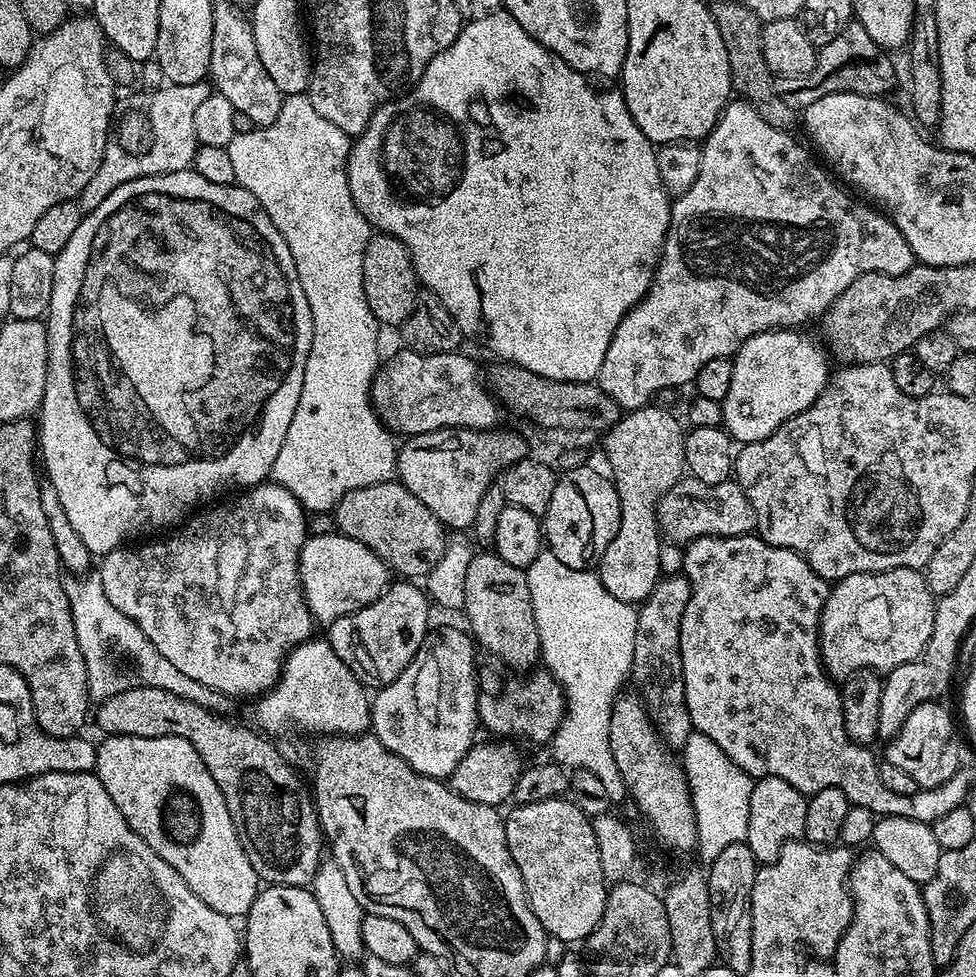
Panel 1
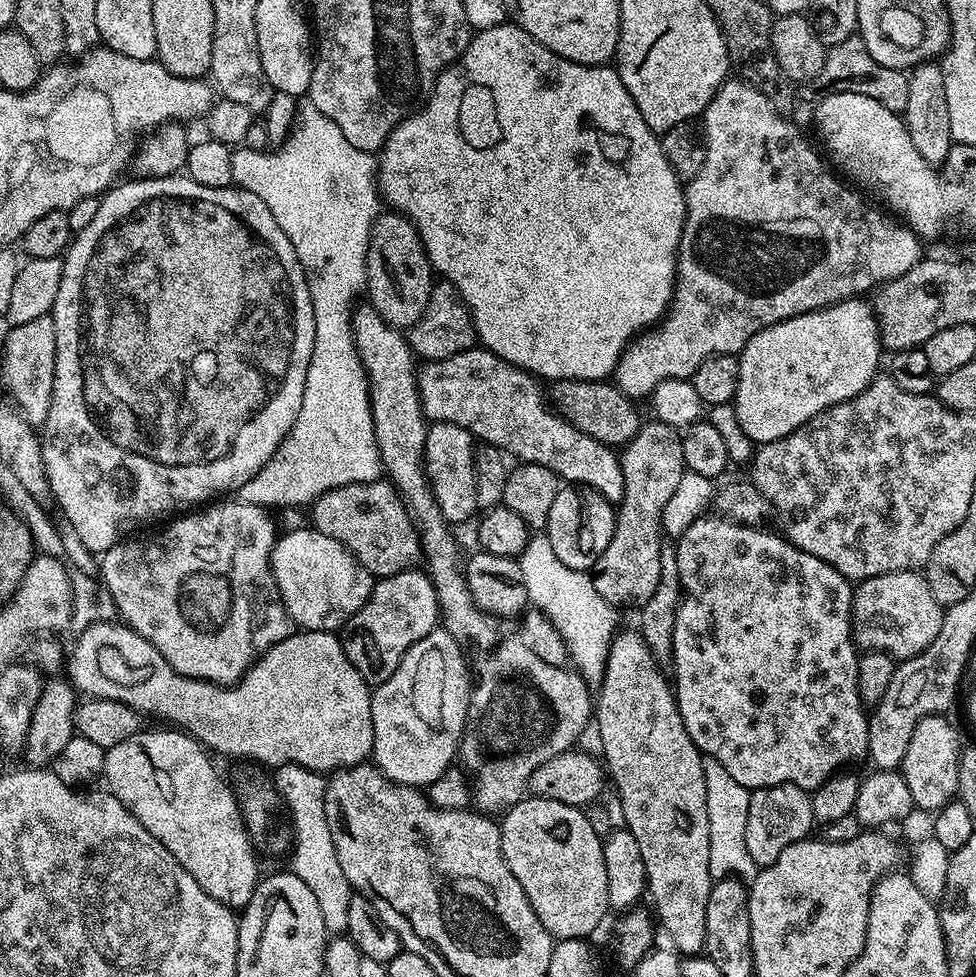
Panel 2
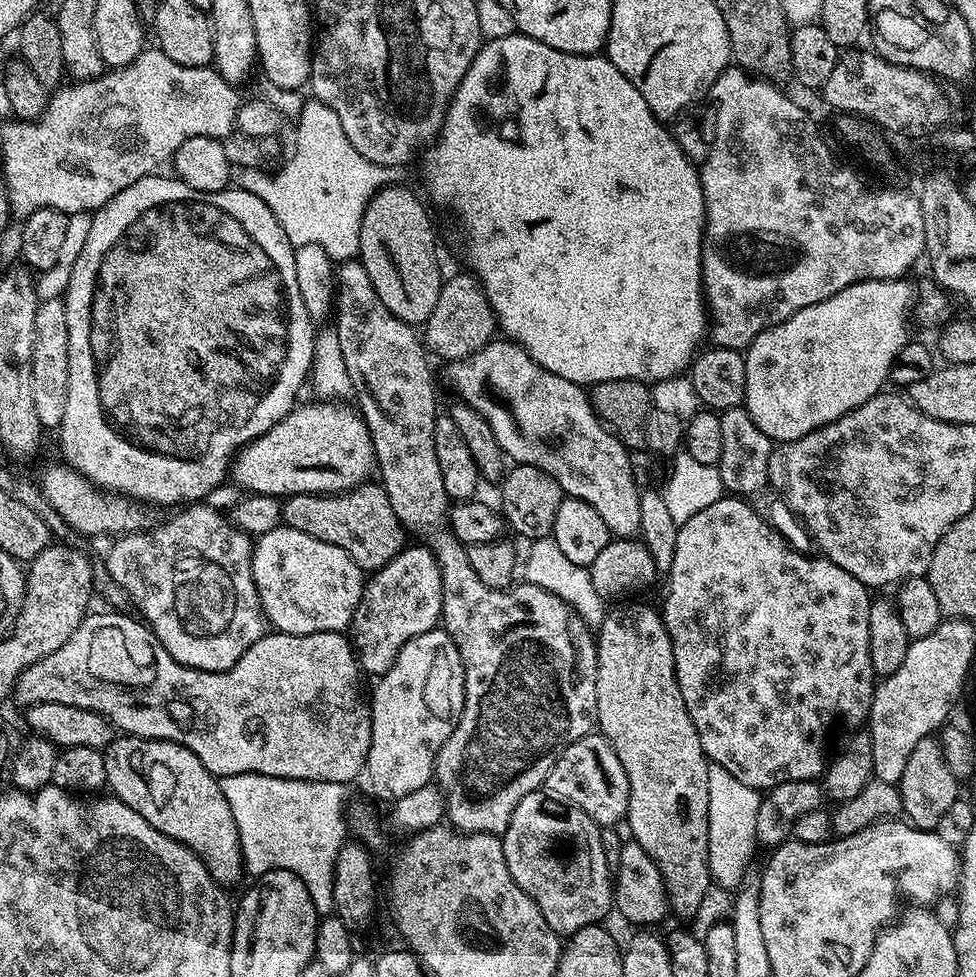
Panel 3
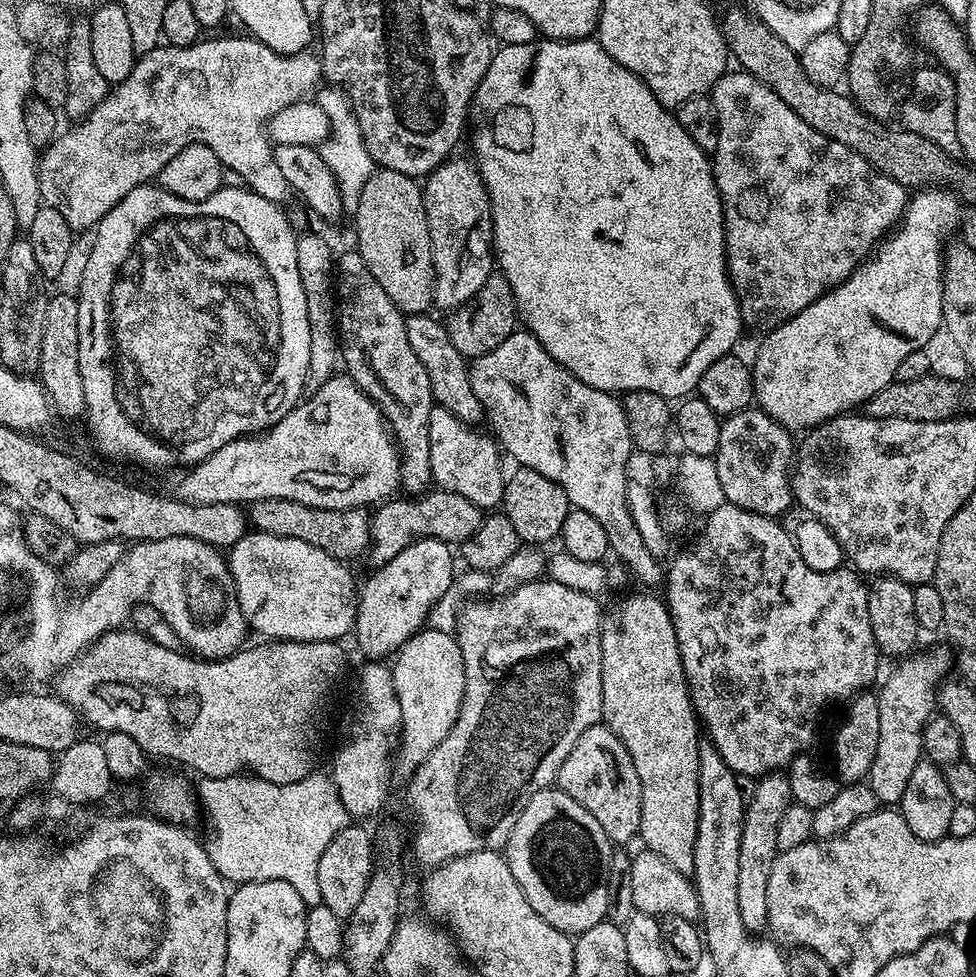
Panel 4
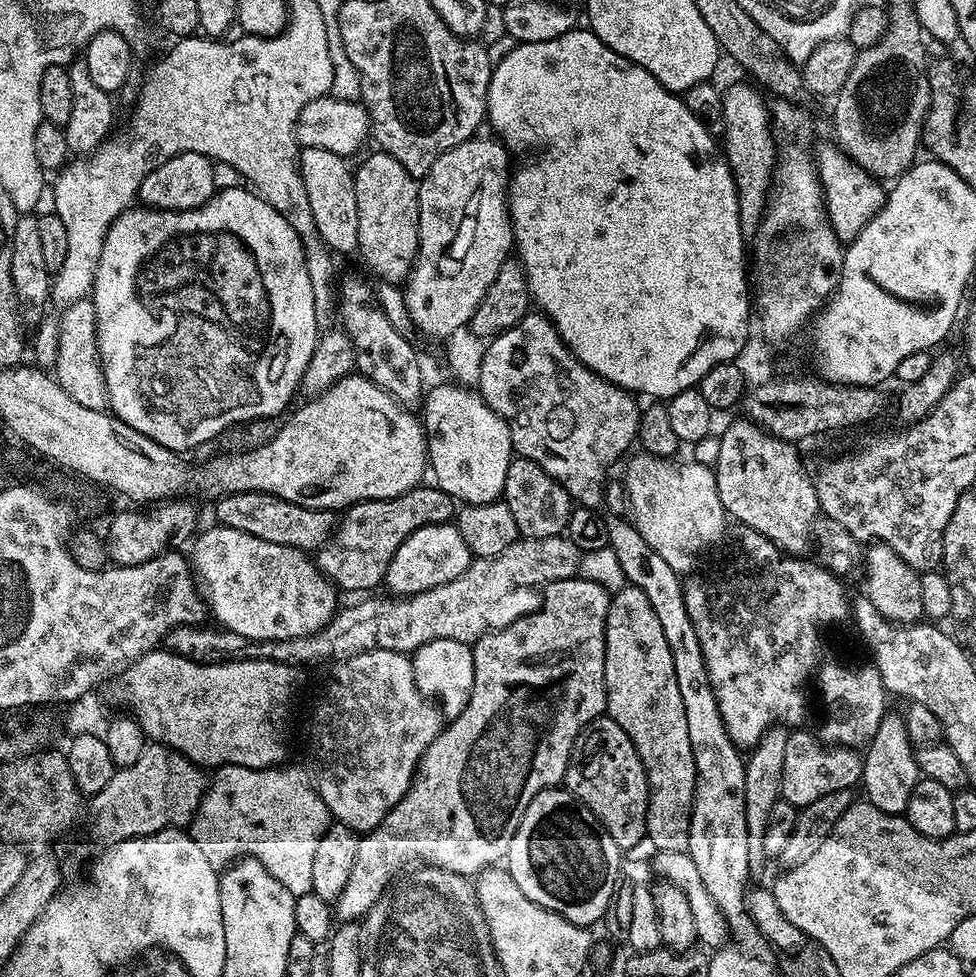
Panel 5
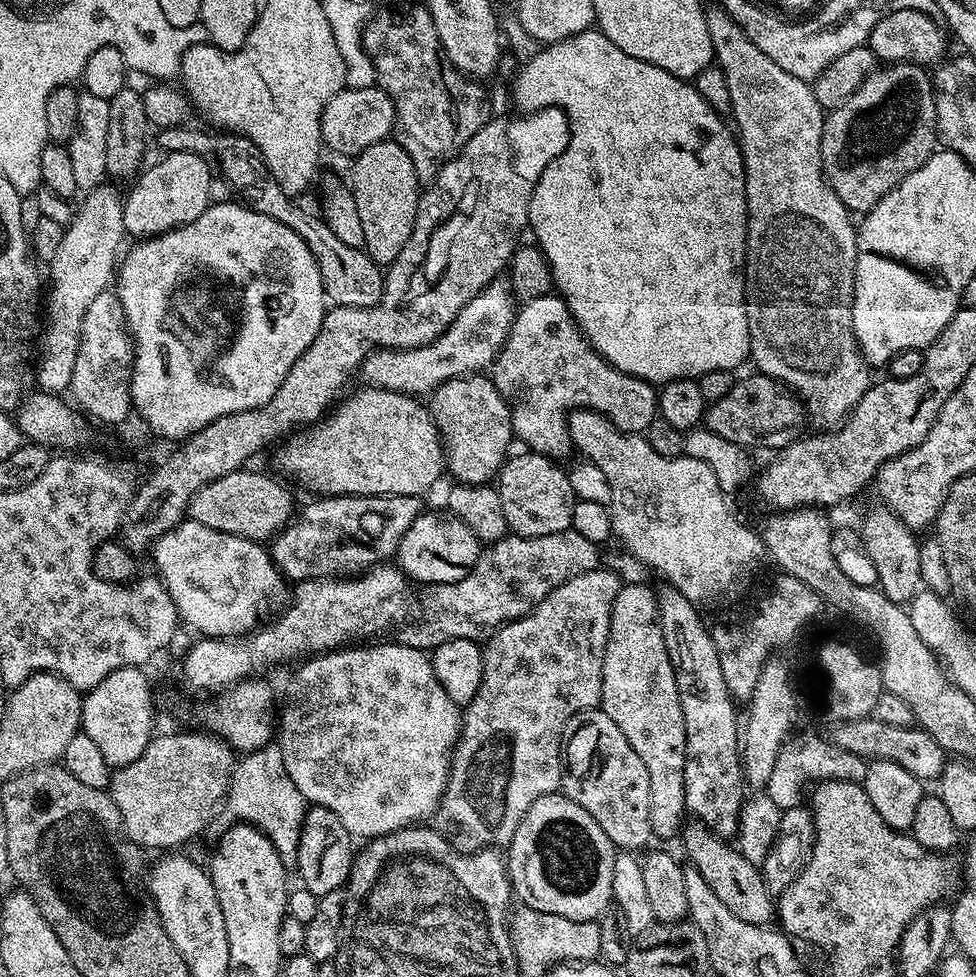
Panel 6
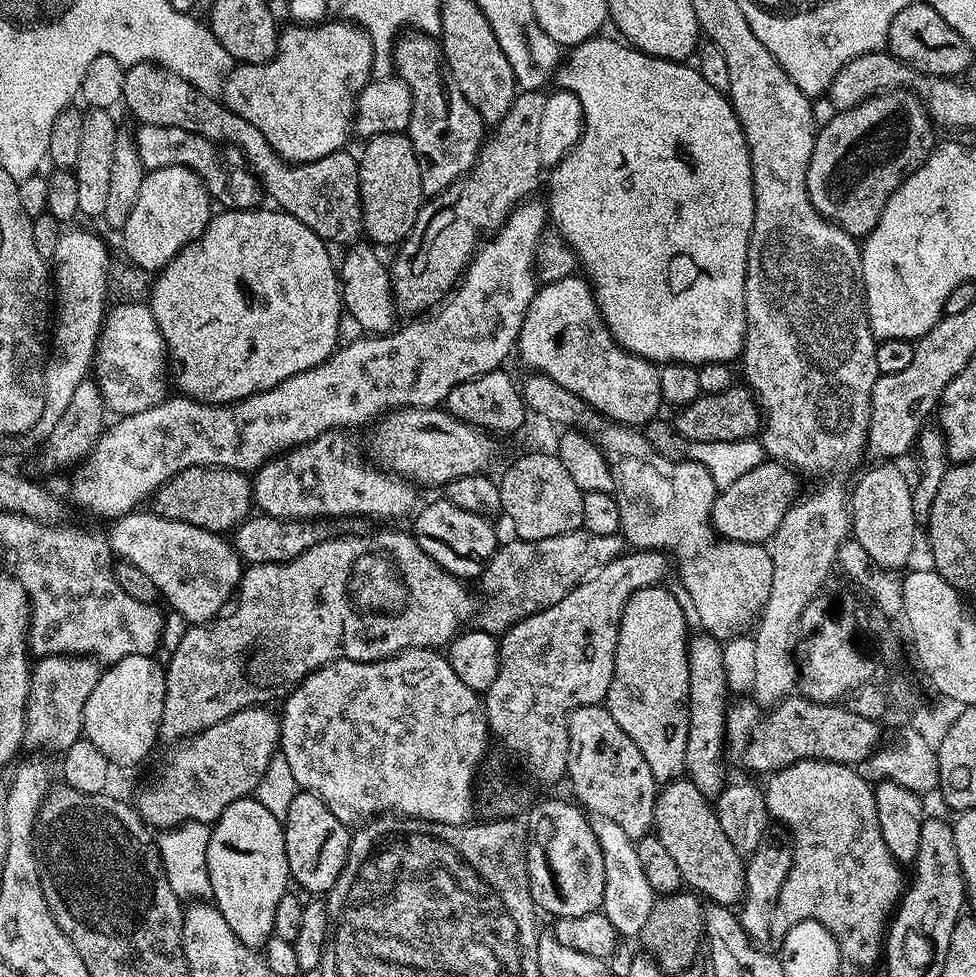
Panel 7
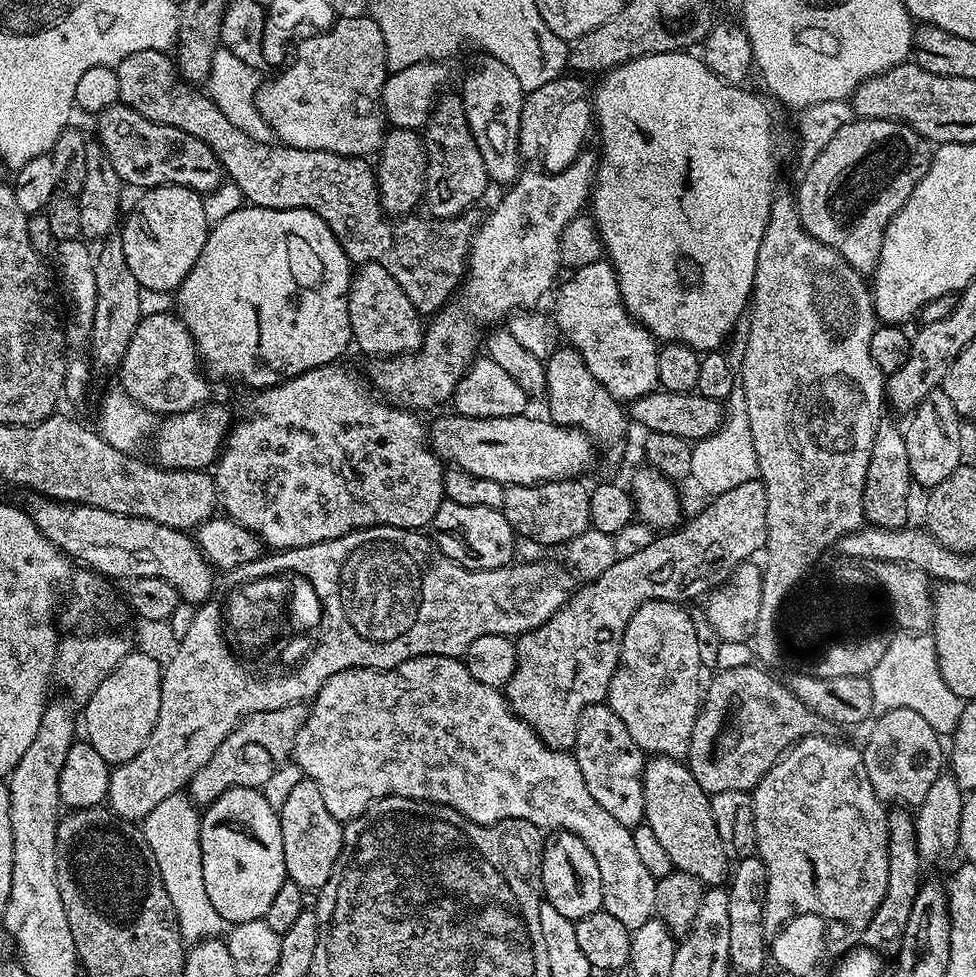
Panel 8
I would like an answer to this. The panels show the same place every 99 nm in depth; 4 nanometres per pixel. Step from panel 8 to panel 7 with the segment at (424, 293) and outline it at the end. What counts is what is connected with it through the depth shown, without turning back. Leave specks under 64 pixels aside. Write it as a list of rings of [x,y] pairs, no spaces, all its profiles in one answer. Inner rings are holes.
[[[141,62],[127,65],[122,94],[124,95],[123,107],[128,107],[137,116],[140,124],[178,126],[182,130],[190,130],[202,138],[212,140],[216,144],[239,148],[244,156],[244,161],[251,168],[253,176],[263,186],[265,197],[269,201],[273,200],[276,203],[273,205],[279,211],[288,212],[294,218],[298,218],[298,222],[310,226],[310,230],[314,230],[325,243],[334,246],[335,244],[350,246],[361,237],[364,219],[360,209],[360,166],[357,157],[351,156],[348,150],[332,152],[326,158],[318,158],[314,162],[290,164],[272,149],[270,142],[266,142],[266,138],[262,138],[258,126],[250,126],[250,122],[246,122],[246,118],[234,114],[234,110],[230,110],[228,105],[217,97],[198,91],[194,86],[190,86],[190,82],[186,82],[186,78],[178,78],[178,74],[166,70],[161,64]]]

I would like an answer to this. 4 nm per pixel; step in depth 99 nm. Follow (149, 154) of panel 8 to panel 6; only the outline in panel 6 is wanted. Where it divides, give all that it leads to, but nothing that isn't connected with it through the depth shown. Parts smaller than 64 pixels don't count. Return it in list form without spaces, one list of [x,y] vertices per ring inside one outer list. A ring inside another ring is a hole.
[[[162,128],[155,133],[160,143],[160,152],[189,152],[220,163],[220,172],[228,179],[228,184],[237,192],[239,199],[247,207],[258,214],[266,214],[266,218],[274,218],[274,222],[282,222],[282,226],[290,226],[306,246],[310,246],[310,254],[314,254],[314,262],[322,274],[324,295],[333,305],[341,304],[351,308],[367,308],[379,302],[384,289],[384,272],[381,265],[375,264],[363,248],[346,246],[345,242],[330,230],[323,215],[307,212],[296,205],[293,197],[287,196],[278,186],[274,174],[266,166],[266,162],[256,151],[254,142],[243,134],[217,134],[215,131],[203,132],[200,128]]]

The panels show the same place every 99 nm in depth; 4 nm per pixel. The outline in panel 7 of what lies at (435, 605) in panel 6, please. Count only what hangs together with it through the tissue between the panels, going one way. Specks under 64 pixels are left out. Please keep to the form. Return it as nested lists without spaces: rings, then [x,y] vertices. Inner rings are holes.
[[[583,530],[570,534],[558,534],[558,538],[542,538],[541,540],[509,539],[509,544],[501,543],[492,556],[483,576],[479,577],[478,584],[484,587],[488,595],[488,605],[481,607],[478,612],[479,631],[493,634],[503,634],[512,625],[532,616],[536,612],[554,606],[554,602],[562,602],[570,590],[574,590],[582,582],[594,578],[602,566],[614,562],[626,551],[626,541],[620,534],[590,534]]]

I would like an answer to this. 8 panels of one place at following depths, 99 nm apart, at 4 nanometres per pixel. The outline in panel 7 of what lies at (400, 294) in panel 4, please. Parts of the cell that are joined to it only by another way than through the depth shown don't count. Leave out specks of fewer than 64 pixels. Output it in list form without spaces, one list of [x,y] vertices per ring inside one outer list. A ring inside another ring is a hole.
[[[387,132],[367,137],[364,153],[359,153],[360,166],[360,209],[362,210],[363,235],[373,245],[393,244],[399,246],[410,234],[410,230],[418,218],[419,210],[426,197],[422,190],[422,174],[418,166],[418,158],[414,154],[414,146],[404,132]]]

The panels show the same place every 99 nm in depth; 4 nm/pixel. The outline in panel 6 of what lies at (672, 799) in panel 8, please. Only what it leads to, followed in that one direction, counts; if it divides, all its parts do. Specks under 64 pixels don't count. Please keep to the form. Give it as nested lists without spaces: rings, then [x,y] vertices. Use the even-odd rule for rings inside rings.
[[[685,823],[682,828],[683,836],[684,852],[688,855],[687,863],[696,868],[698,874],[702,874],[702,878],[706,878],[710,890],[714,890],[714,894],[718,894],[722,906],[726,906],[726,910],[730,910],[730,914],[734,914],[734,918],[742,918],[742,922],[761,926],[773,923],[778,908],[774,903],[774,897],[766,890],[766,882],[757,865],[746,862],[746,858],[742,858],[739,848],[731,846],[725,837],[714,835],[702,823]]]

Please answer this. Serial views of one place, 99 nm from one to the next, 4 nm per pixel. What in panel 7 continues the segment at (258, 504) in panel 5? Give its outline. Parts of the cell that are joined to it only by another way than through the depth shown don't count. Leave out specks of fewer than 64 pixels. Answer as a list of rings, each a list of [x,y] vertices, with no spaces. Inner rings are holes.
[[[187,468],[172,476],[150,500],[151,511],[162,518],[185,520],[207,532],[231,533],[254,508],[252,482],[245,473],[234,468]]]

